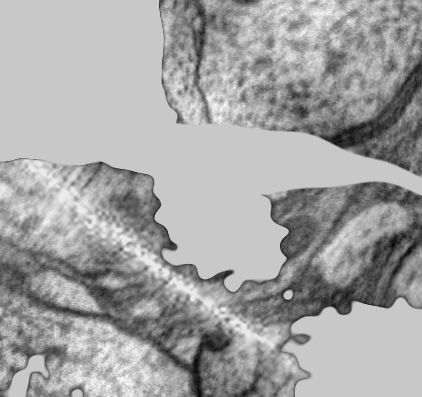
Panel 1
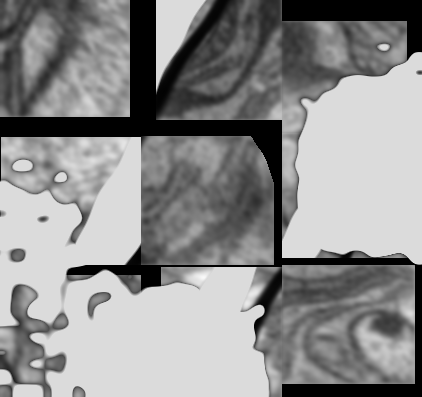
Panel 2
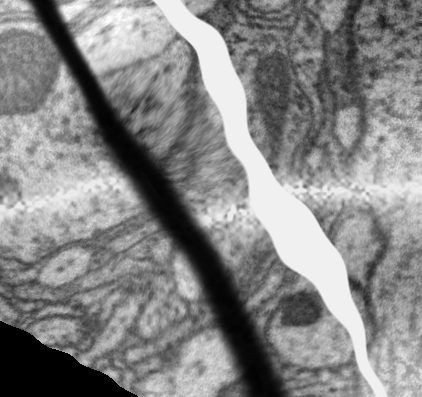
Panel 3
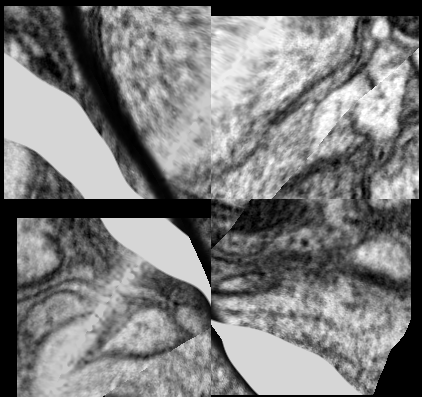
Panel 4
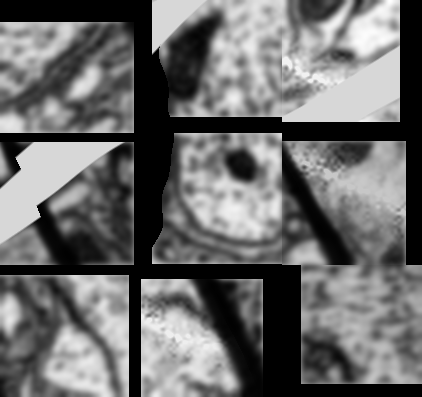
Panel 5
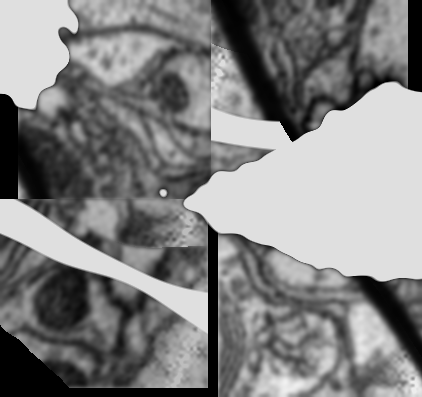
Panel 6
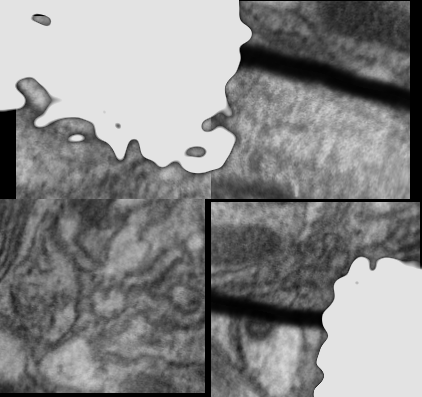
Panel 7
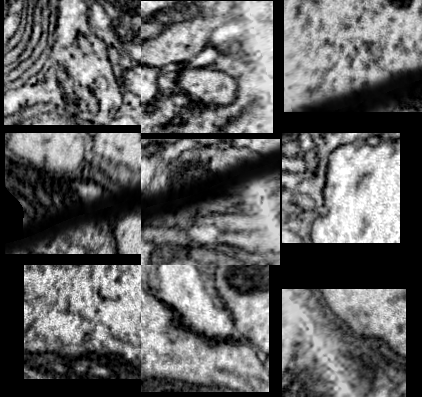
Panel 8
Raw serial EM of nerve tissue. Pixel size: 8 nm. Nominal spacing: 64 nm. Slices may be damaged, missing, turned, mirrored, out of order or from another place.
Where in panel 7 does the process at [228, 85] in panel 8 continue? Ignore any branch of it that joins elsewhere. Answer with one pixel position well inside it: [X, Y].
[185, 299]

